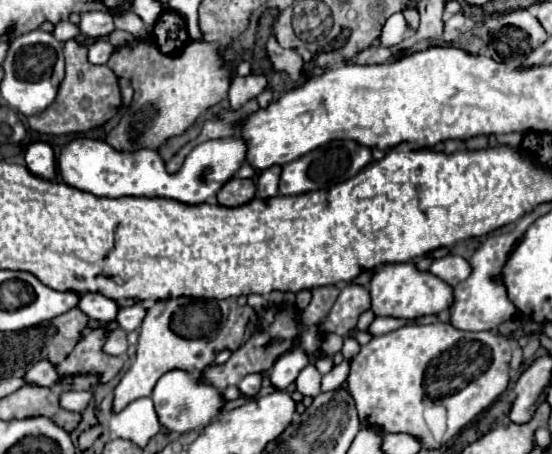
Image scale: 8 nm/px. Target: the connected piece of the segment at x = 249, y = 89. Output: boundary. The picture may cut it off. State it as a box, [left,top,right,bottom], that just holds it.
[229,75,267,111]

